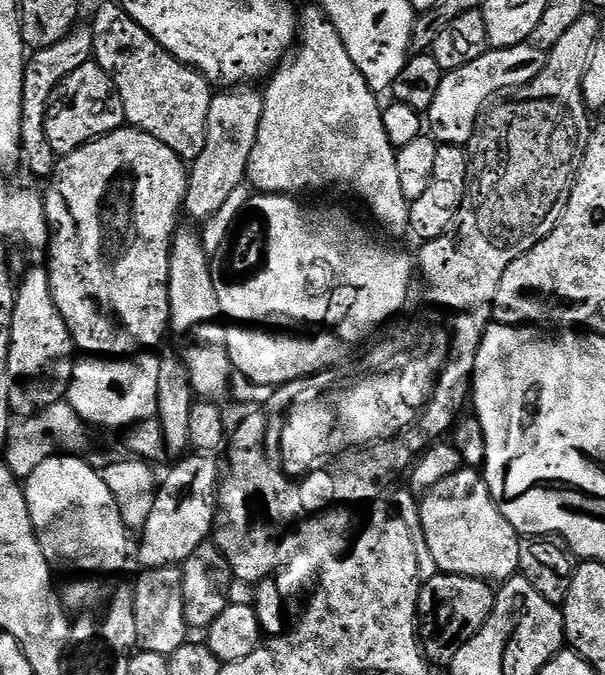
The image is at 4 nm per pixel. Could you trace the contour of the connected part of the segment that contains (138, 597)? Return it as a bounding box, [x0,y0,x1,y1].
[131,567,190,657]

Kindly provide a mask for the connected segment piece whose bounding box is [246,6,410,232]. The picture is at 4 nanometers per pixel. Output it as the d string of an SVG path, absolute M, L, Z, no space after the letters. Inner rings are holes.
M319 6L301 11L298 16L298 43L284 57L278 70L273 71L267 81L268 88L263 89L264 109L262 110L262 122L258 126L258 138L254 142L254 150L250 154L248 163L247 183L260 194L301 194L300 192L324 192L327 188L332 188L337 184L344 192L353 192L360 200L365 200L373 214L385 224L392 232L400 232L409 227L408 210L410 201L406 194L402 194L402 182L398 179L398 149L392 145L390 138L386 134L384 125L384 108L379 104L377 93L373 92L367 84L366 78L359 72L358 67L351 61L350 54L347 53L346 46L343 45L342 38L339 37L338 30L334 23Z

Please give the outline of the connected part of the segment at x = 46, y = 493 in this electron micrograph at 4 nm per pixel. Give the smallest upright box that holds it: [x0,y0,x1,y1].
[24,455,128,574]

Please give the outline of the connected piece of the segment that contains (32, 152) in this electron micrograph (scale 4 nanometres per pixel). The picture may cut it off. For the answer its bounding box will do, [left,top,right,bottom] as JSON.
[22,26,92,177]

